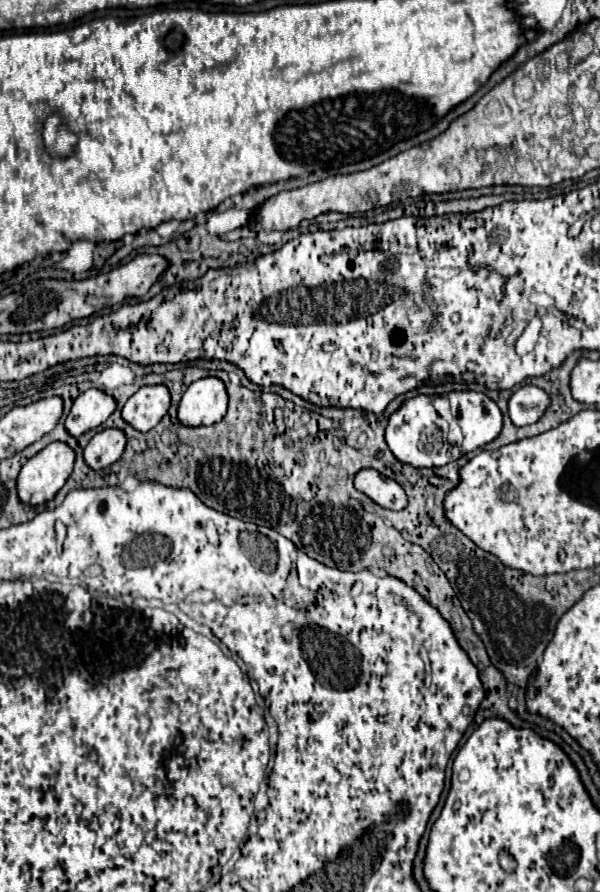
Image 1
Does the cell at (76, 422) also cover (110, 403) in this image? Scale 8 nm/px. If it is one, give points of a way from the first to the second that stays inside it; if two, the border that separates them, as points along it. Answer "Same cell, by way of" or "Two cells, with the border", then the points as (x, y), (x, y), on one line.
Same cell, by way of (93, 414)

